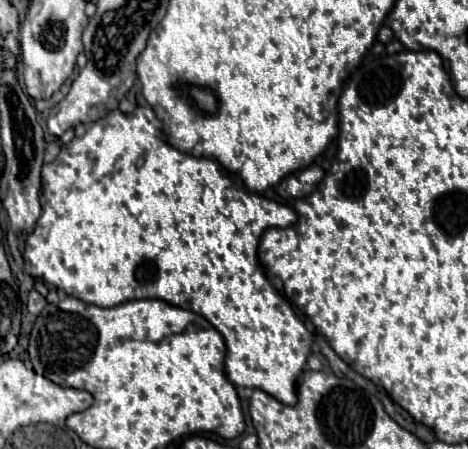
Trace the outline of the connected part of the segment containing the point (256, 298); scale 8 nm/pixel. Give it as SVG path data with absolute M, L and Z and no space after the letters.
M137 106L129 115L123 114L119 108L115 108L107 116L95 120L83 136L75 136L67 146L63 146L63 150L59 152L59 156L51 164L43 164L41 182L43 182L41 184L43 186L43 192L41 192L43 214L37 220L35 230L25 236L23 258L25 258L25 272L29 276L33 276L37 280L41 278L45 284L55 286L69 296L75 296L79 300L85 300L87 304L101 307L113 307L123 304L127 300L137 300L137 298L159 298L159 300L165 300L169 304L193 310L195 314L201 314L203 318L207 318L215 326L215 330L223 336L225 346L227 346L225 376L231 384L247 386L247 388L259 388L263 392L269 392L273 398L281 400L283 404L295 404L297 402L295 382L297 382L297 376L301 374L301 370L307 362L313 338L311 338L311 332L297 318L291 304L271 286L267 276L263 276L263 268L257 262L257 244L259 244L261 234L267 228L273 228L273 226L287 228L287 226L292 226L297 222L298 216L291 208L287 208L283 204L277 204L273 200L267 200L265 196L257 196L257 194L253 194L245 188L239 188L221 170L221 166L215 160L195 158L191 154L185 154L185 152L179 152L179 150L171 148L165 142L165 136L161 132L161 122L157 120L157 116L153 114L153 110L149 106Z

